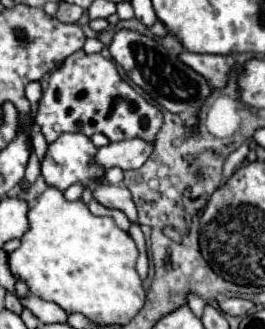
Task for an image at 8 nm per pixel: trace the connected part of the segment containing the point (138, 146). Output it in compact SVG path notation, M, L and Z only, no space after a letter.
M134 138L134 140L124 140L124 142L112 142L108 146L98 148L94 156L94 164L102 166L102 170L110 170L114 166L122 170L134 170L140 168L146 158L152 154L152 144Z

